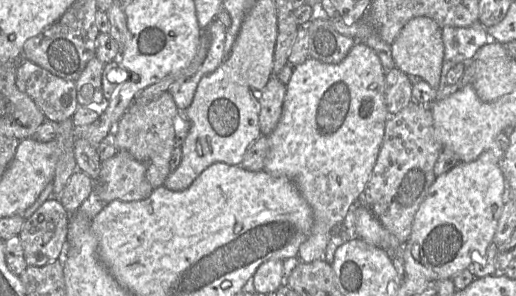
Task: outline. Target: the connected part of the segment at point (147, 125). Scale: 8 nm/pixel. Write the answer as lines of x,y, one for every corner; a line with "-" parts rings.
164,92
159,98
146,105
132,103
113,130
118,150
127,151
136,160
146,165
146,178
153,189
162,186
171,173
170,159
176,142
177,110
178,107
172,95

